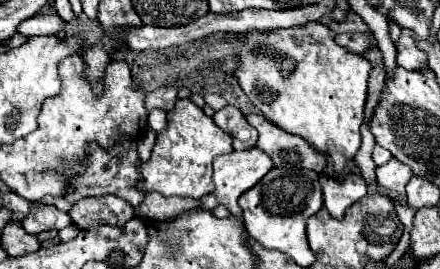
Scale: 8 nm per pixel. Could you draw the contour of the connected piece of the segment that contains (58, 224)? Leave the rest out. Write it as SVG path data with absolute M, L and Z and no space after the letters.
M35 202L31 204L29 214L23 218L23 228L29 234L39 234L39 232L47 232L47 230L61 230L69 224L73 224L73 222L67 212L61 212L49 204L35 204Z

